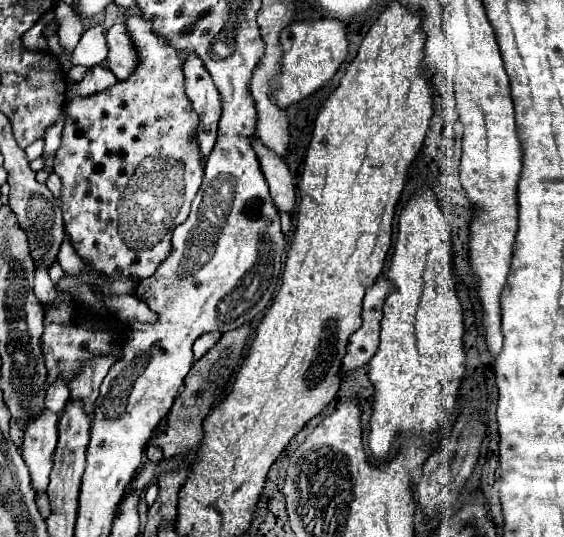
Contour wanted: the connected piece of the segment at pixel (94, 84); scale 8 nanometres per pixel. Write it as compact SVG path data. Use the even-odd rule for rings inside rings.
M93 66L89 68L87 76L67 92L67 98L71 100L77 96L91 96L97 92L103 92L105 88L111 88L113 84L117 84L117 78L113 76L113 72L109 72L109 68Z

